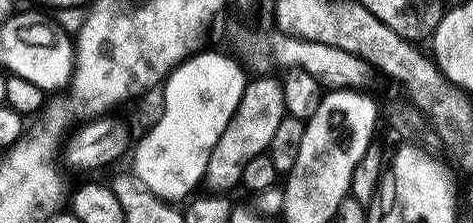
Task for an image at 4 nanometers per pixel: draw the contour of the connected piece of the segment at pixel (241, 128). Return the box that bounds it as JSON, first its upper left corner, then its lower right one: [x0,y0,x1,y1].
[206,73,287,193]

